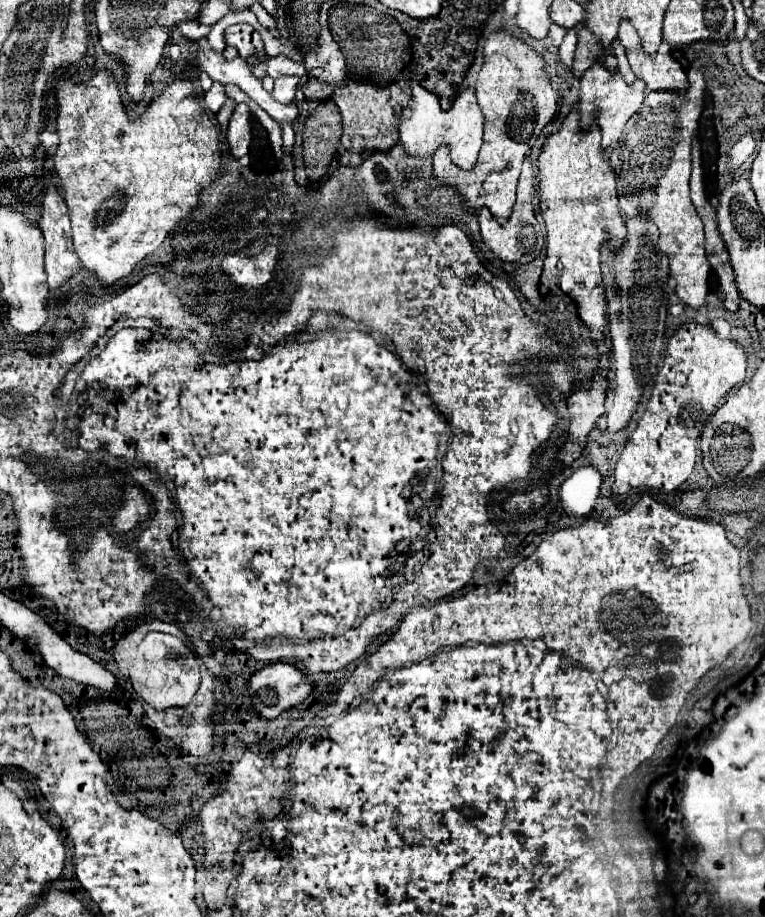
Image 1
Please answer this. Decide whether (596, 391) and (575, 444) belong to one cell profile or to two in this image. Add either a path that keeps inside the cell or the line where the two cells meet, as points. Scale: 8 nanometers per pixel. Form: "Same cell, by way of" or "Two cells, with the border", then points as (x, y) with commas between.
Same cell, by way of (588, 418)

